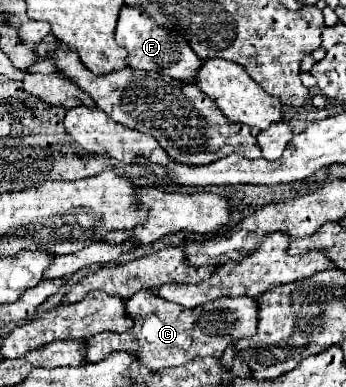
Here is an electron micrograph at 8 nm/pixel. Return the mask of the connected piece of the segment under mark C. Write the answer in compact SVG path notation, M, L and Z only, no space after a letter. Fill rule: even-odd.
M141 289L125 303L125 313L133 319L133 327L125 333L99 333L85 339L85 361L99 363L111 351L129 351L139 365L159 371L185 365L195 357L221 357L233 339L249 337L257 329L257 301L251 297L221 297L203 307L185 309Z

